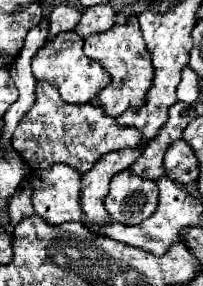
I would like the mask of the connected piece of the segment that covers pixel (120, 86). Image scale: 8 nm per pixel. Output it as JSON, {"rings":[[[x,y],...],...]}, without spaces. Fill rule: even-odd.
{"rings":[[[128,18],[126,26],[112,26],[106,32],[100,34],[90,34],[84,40],[84,54],[88,58],[94,58],[96,62],[104,64],[108,74],[112,76],[112,82],[106,86],[106,90],[100,90],[98,102],[104,112],[110,116],[120,116],[126,110],[140,110],[146,102],[146,94],[152,88],[152,78],[154,78],[154,66],[148,54],[148,48],[144,46],[144,38],[140,34],[140,26],[136,18]]]}

